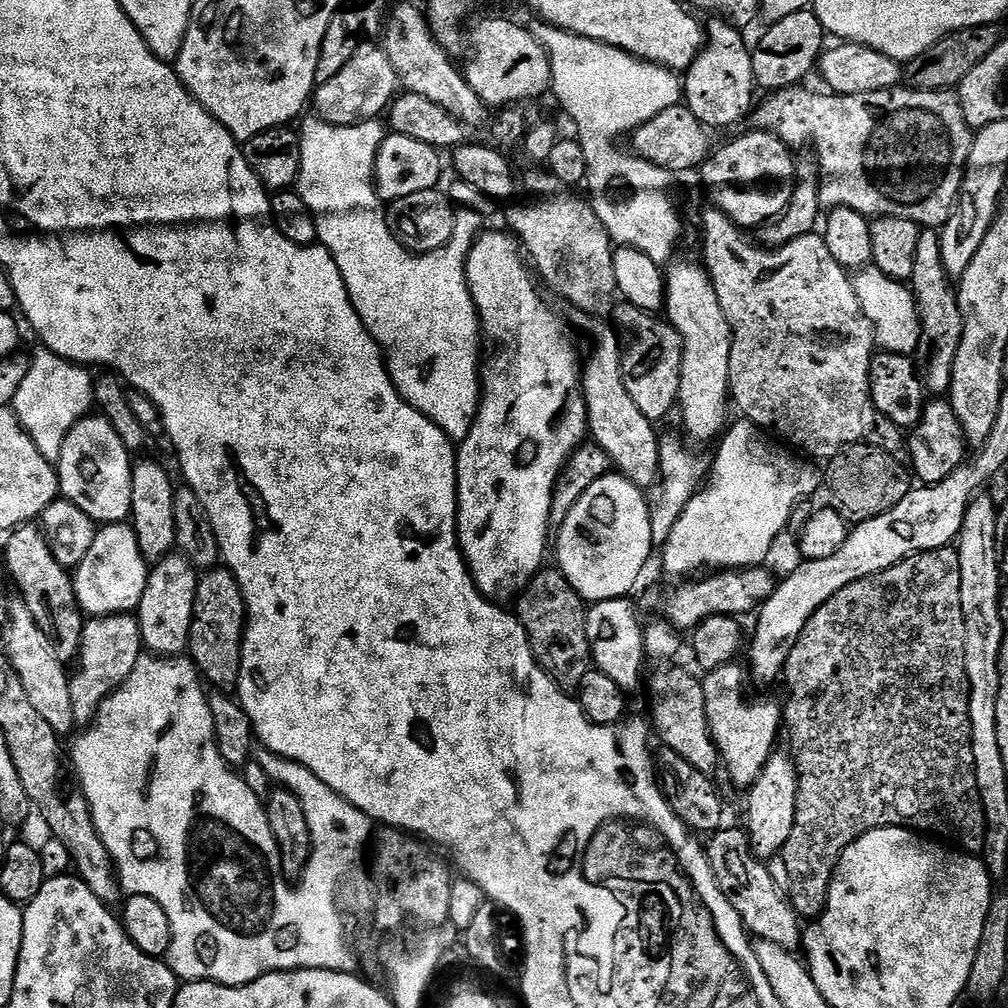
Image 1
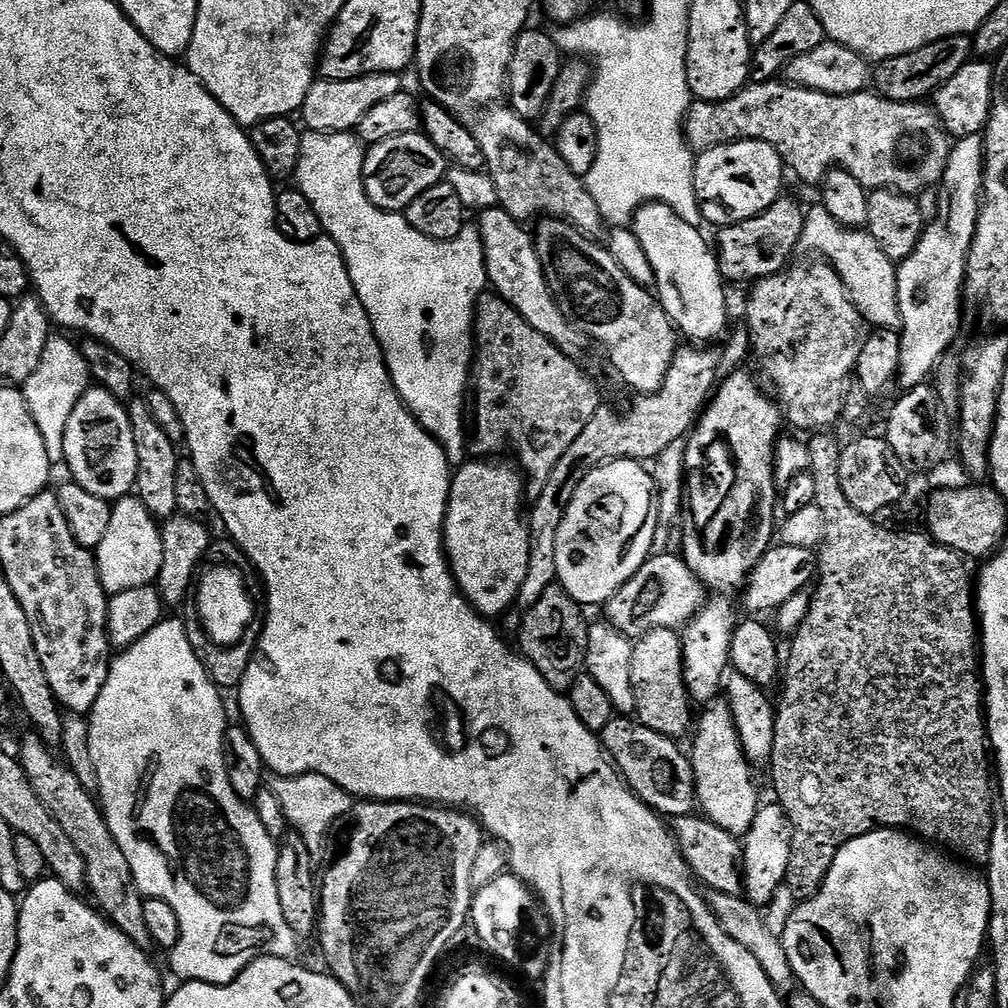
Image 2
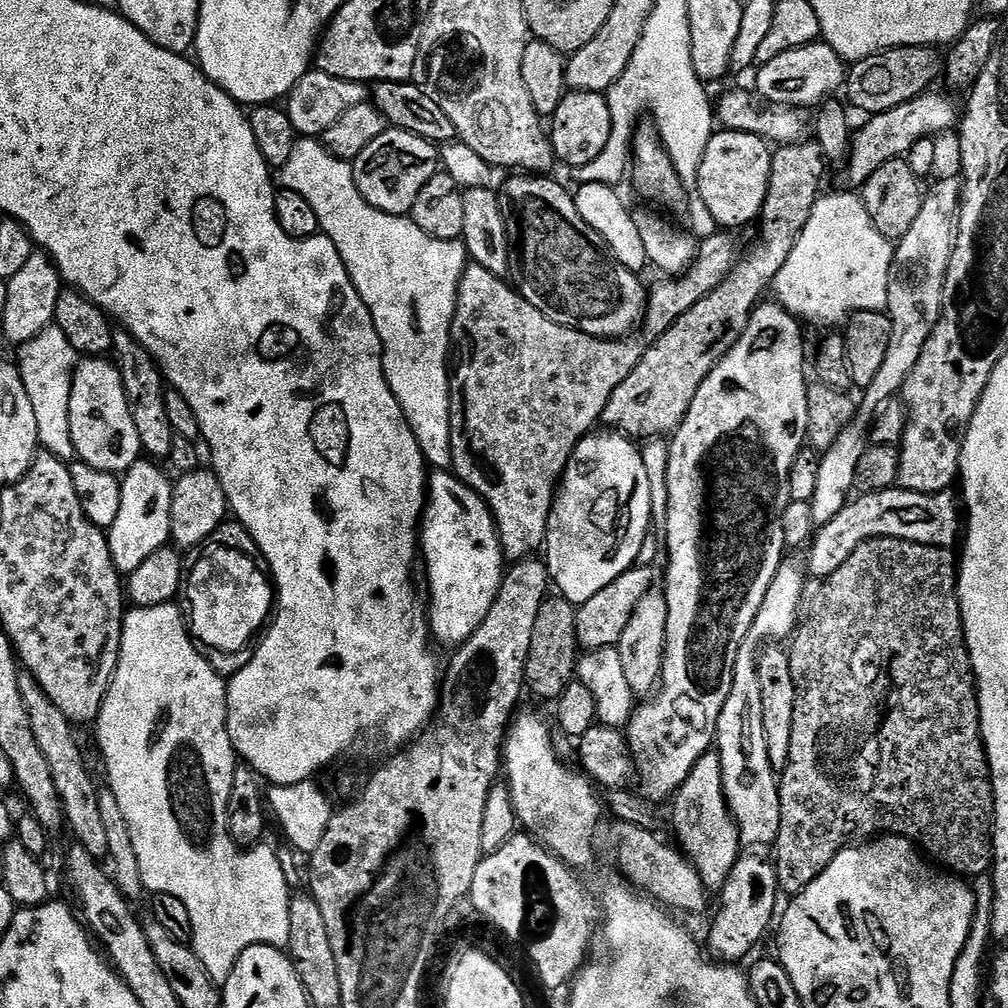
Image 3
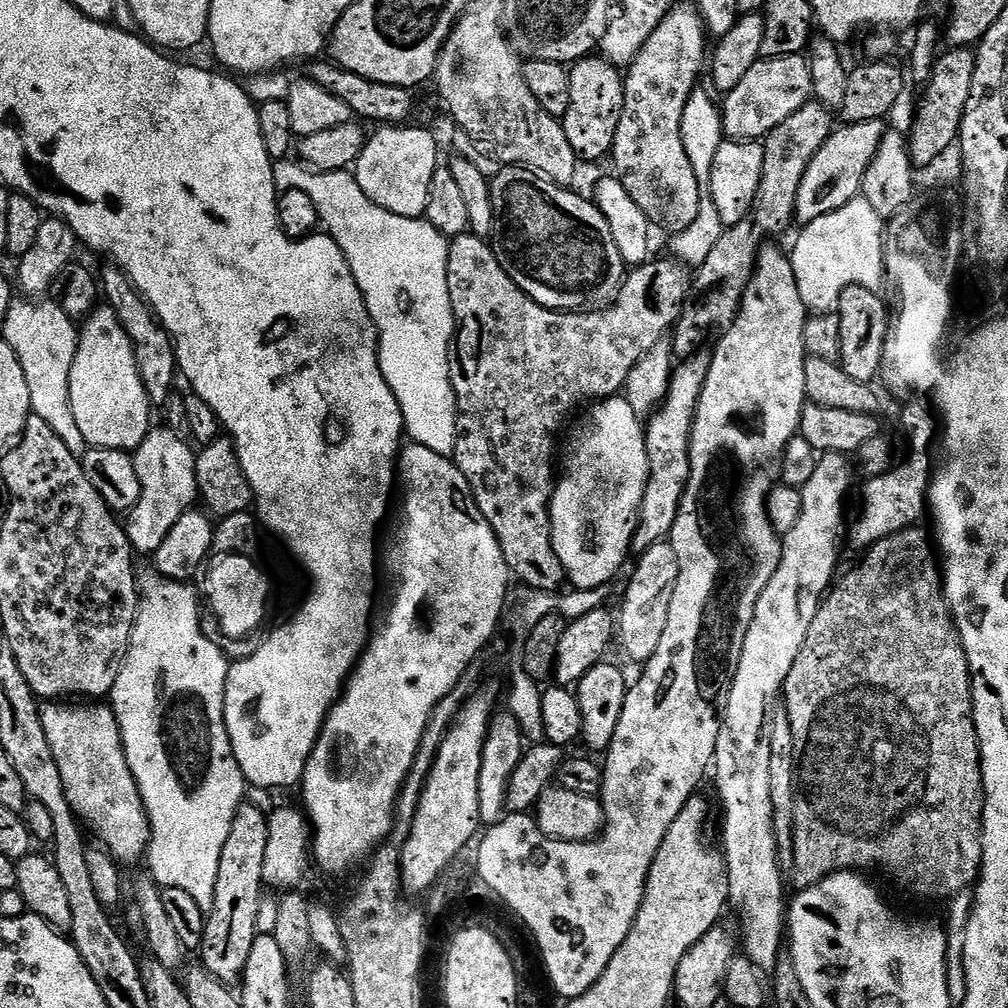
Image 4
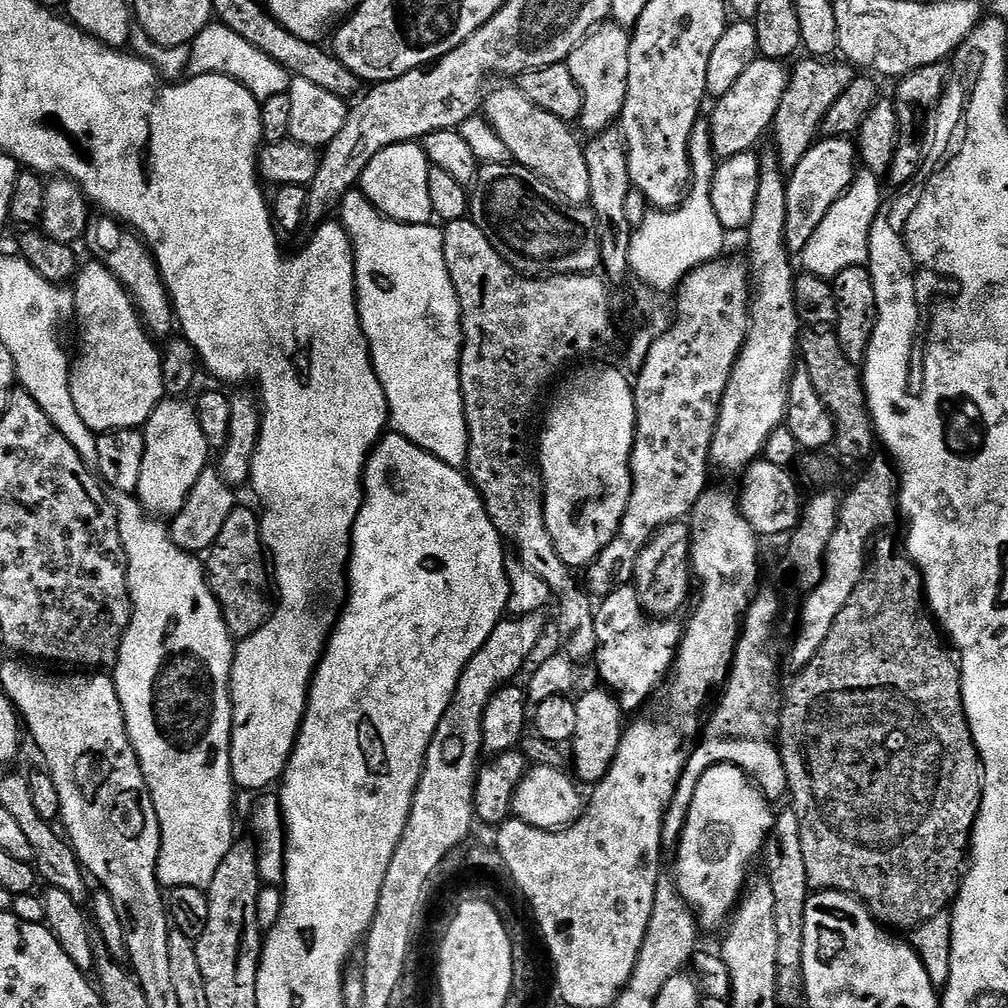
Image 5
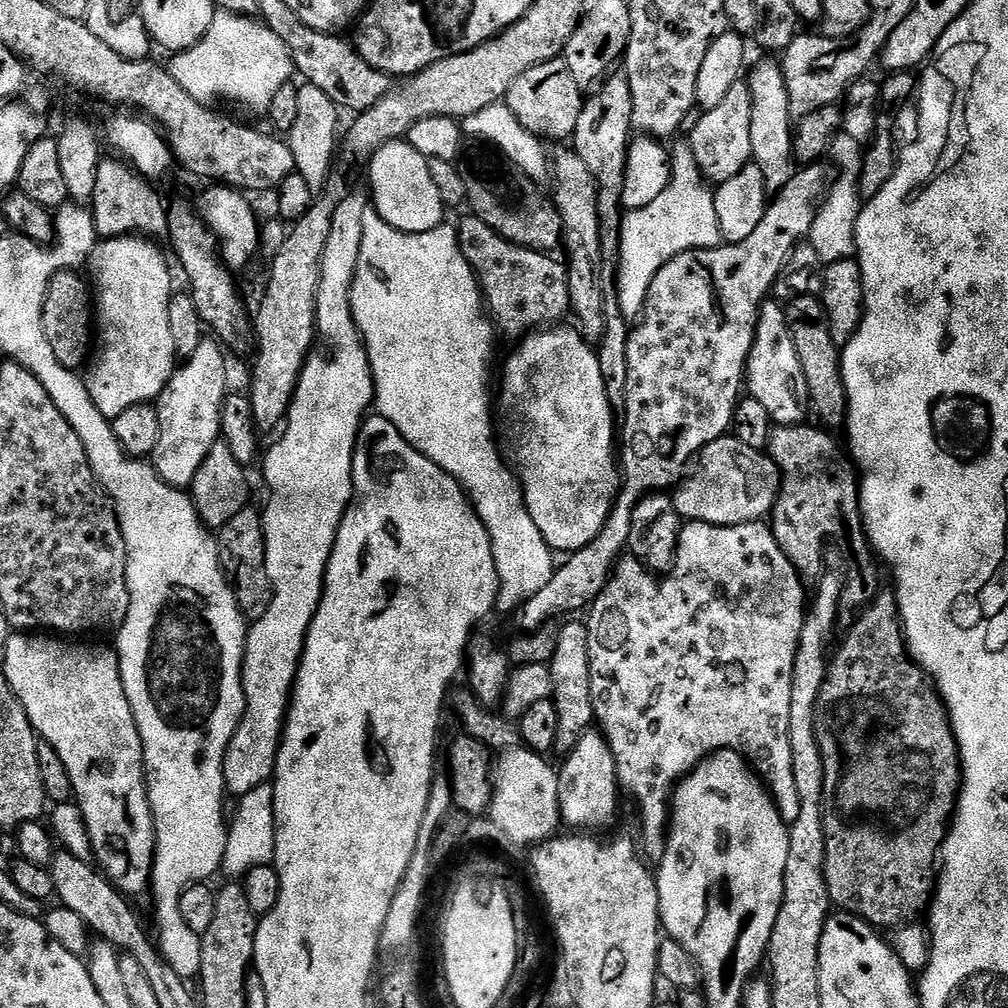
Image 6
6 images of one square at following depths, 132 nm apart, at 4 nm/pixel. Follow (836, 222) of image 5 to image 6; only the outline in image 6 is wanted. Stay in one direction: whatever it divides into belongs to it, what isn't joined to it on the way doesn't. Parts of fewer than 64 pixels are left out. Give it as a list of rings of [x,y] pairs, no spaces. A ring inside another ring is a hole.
[[[842,130],[837,131],[830,149],[830,160],[836,163],[840,177],[837,180],[835,177],[831,181],[821,206],[816,211],[814,226],[810,233],[810,242],[814,246],[814,250],[818,250],[818,254],[825,265],[833,264],[839,260],[847,260],[857,255],[858,225],[862,207],[860,175],[864,165],[864,148]]]

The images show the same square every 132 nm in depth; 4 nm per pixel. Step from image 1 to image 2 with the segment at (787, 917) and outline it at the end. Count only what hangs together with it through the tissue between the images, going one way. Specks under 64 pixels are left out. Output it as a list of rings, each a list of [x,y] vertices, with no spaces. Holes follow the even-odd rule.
[[[702,814],[671,817],[670,827],[688,869],[705,889],[735,896],[744,892],[744,850],[734,834],[722,830],[722,826],[714,826]]]

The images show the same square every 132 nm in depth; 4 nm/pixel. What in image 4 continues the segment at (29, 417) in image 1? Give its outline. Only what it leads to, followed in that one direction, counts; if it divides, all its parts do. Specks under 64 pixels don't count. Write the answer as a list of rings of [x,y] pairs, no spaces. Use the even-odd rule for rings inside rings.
[[[16,298],[6,314],[2,338],[18,354],[22,374],[26,374],[26,386],[30,386],[30,402],[35,416],[48,423],[50,430],[66,442],[66,450],[70,450],[70,454],[83,457],[86,445],[70,406],[70,366],[76,353],[77,325],[55,302]]]

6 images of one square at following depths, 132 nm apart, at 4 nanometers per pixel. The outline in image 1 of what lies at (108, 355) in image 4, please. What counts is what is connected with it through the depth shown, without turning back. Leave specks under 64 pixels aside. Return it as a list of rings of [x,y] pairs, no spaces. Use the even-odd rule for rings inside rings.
[[[89,414],[72,427],[66,442],[62,442],[58,461],[59,495],[74,502],[74,506],[97,525],[123,524],[132,515],[130,478],[133,463],[128,448],[122,438],[118,438],[118,430],[110,426],[105,416]]]

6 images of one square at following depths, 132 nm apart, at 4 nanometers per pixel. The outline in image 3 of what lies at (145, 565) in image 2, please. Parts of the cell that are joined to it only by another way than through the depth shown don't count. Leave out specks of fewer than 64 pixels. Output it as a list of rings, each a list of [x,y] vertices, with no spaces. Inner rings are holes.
[[[148,458],[136,461],[133,468],[123,473],[122,510],[114,526],[107,529],[108,548],[121,574],[130,574],[138,570],[158,549],[165,547],[172,539],[172,497],[174,484],[168,481],[159,463]]]

